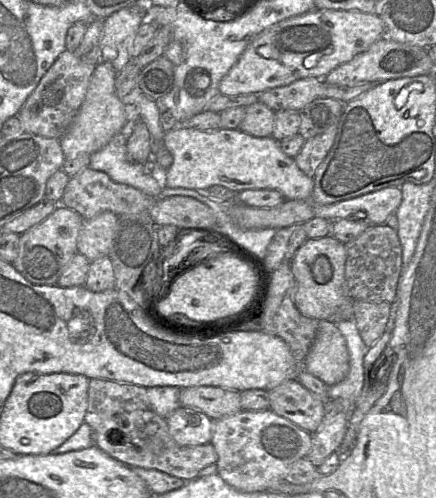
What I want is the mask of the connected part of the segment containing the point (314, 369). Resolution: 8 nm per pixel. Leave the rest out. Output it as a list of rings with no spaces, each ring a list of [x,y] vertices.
[[[319,321],[316,337],[302,367],[328,386],[346,378],[350,368],[349,352],[346,340],[335,322]]]

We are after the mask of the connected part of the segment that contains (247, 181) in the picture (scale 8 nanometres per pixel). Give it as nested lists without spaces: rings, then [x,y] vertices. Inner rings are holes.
[[[174,127],[165,132],[164,147],[173,156],[173,163],[166,171],[165,186],[168,188],[206,190],[213,185],[220,185],[235,193],[247,189],[273,189],[279,191],[286,200],[308,199],[313,192],[313,177],[307,176],[294,158],[283,153],[279,142],[272,137],[253,137],[239,129],[198,130]]]

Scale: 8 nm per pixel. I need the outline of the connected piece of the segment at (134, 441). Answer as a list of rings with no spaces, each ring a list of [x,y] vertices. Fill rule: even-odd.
[[[89,379],[84,423],[93,430],[94,443],[99,449],[129,467],[158,470],[187,482],[218,460],[211,443],[179,446],[169,434],[166,419],[153,411],[146,388],[135,384]]]

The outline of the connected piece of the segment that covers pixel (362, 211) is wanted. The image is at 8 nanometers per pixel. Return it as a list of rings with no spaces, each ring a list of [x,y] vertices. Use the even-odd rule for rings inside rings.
[[[386,187],[374,192],[369,192],[355,198],[339,201],[327,205],[314,205],[314,216],[325,218],[329,221],[337,219],[365,219],[371,225],[385,224],[387,217],[395,213],[402,201],[402,193],[398,187]]]

